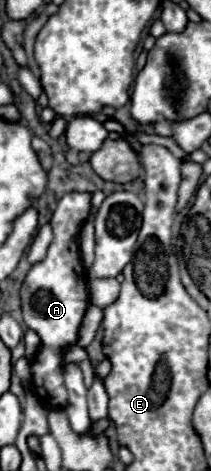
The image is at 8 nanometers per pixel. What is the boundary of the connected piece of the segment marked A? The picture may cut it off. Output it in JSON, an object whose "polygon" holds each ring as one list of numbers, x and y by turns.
{"polygon":[[67,192,51,218,53,242,45,260,33,264,21,286,21,308,27,328,41,336,41,348,37,362,33,364,33,390,49,408,67,406,67,388,63,384,61,354,67,346,77,342,83,314,89,306,87,294,87,270,79,254,79,232,91,210,91,192]]}

